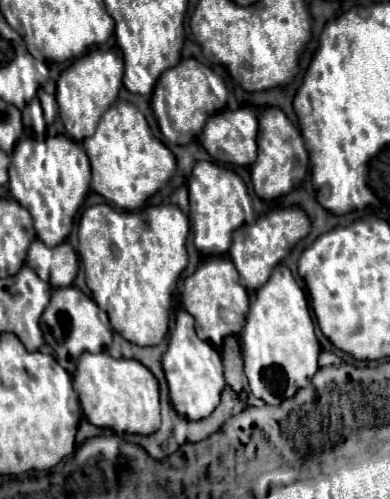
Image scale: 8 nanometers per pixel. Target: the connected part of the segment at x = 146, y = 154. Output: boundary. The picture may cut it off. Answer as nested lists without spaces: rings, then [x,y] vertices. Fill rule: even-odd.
[[[116,101],[100,119],[96,133],[84,139],[91,167],[91,190],[122,209],[138,209],[152,197],[174,173],[176,159],[172,151],[154,139],[144,115],[128,101]]]

